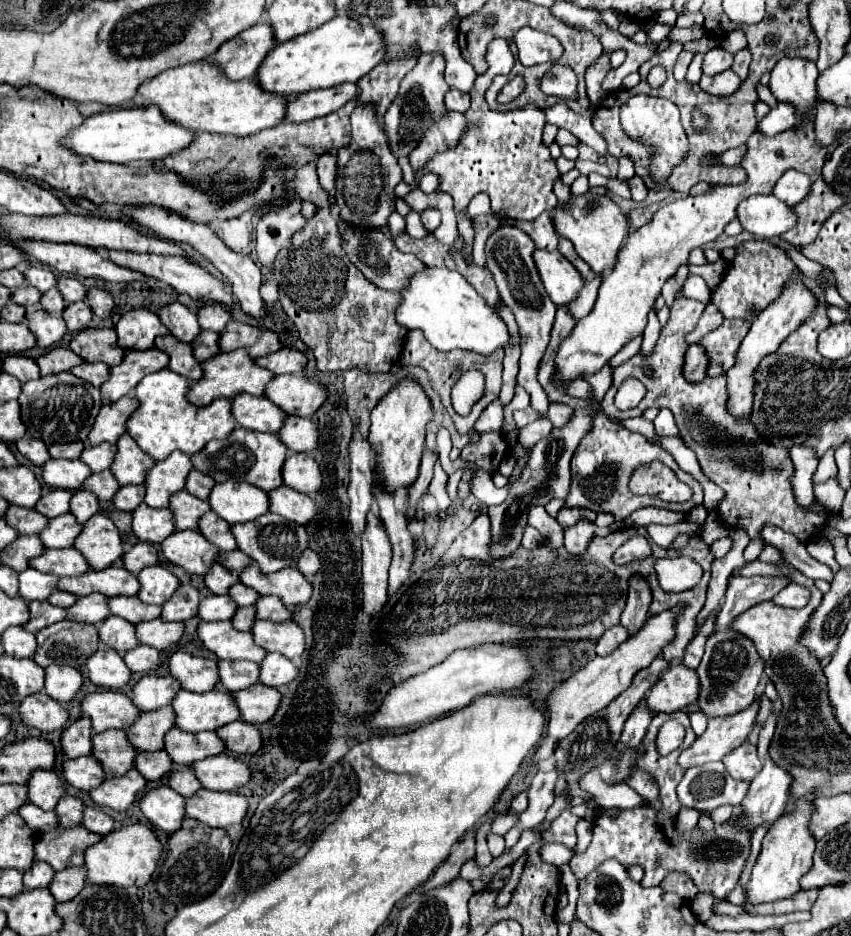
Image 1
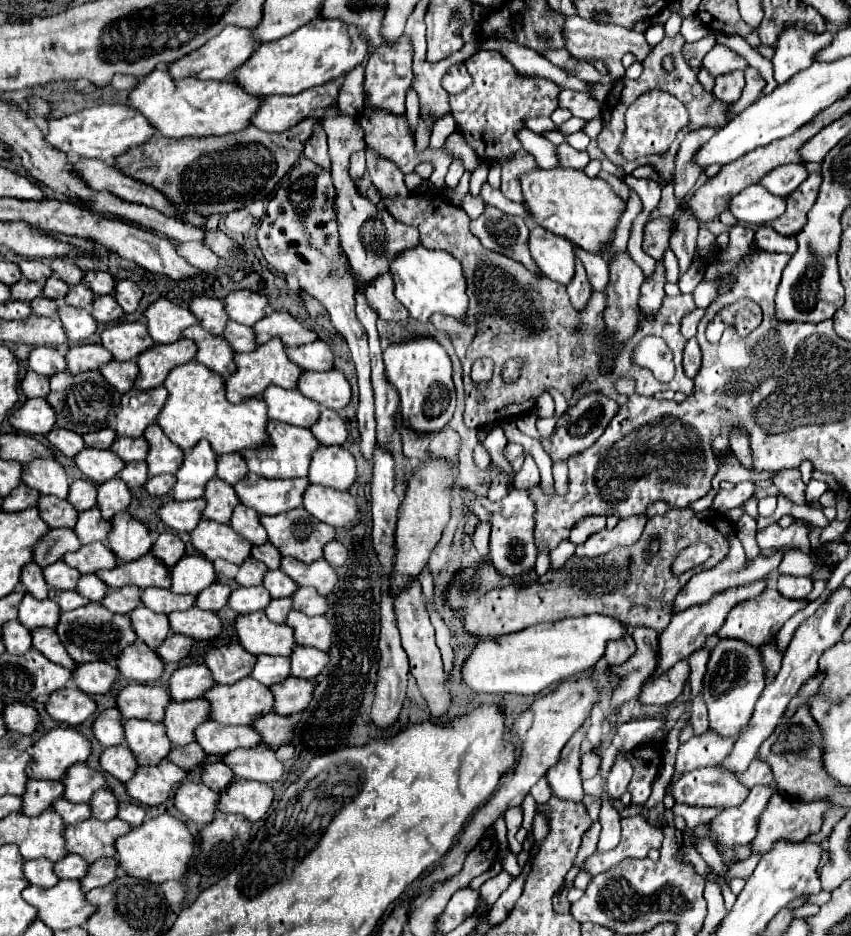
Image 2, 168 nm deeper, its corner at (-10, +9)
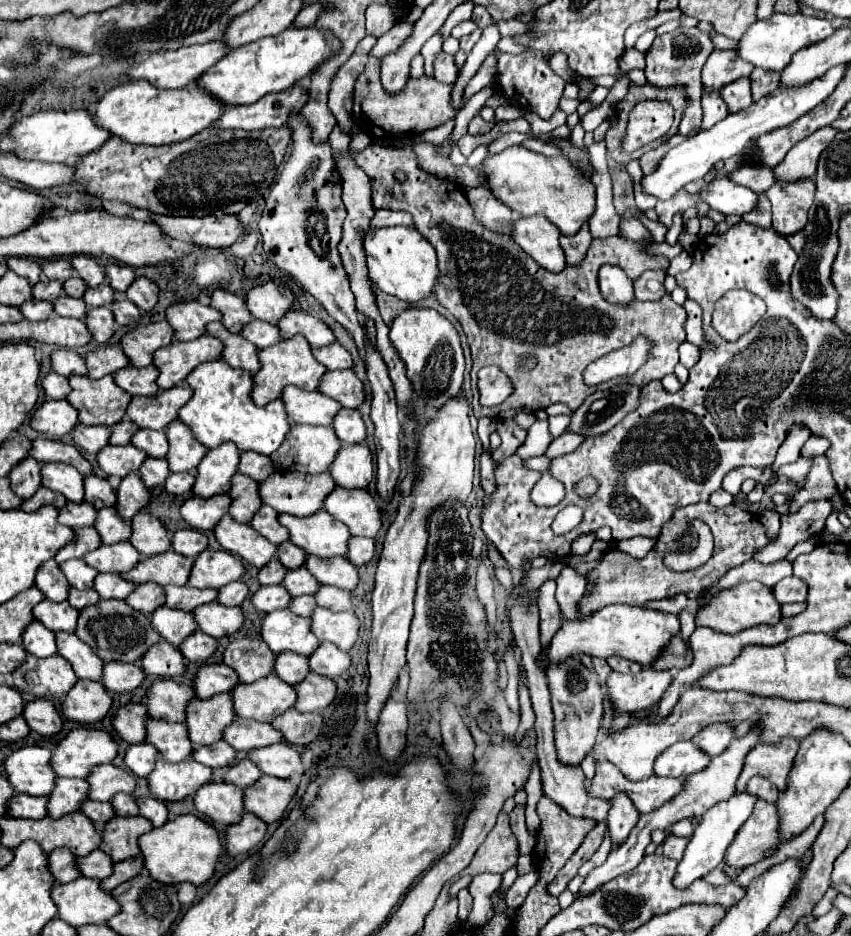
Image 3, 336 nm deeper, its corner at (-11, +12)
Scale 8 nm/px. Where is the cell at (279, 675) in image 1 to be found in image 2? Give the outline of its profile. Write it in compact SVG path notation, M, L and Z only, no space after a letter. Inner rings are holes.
M296 646L292 656L292 676L314 680L326 666L328 666L328 652L322 652L318 648L306 648Z

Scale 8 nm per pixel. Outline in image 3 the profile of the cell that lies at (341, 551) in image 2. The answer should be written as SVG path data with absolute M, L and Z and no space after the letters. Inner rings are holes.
M351 537L349 539L349 551L347 551L347 559L359 567L359 565L365 565L373 559L373 553L375 553L375 541L369 539L369 537Z

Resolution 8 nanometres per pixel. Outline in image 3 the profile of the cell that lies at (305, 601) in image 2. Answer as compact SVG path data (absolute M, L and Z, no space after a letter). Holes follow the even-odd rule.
M321 585L319 591L313 597L315 597L315 603L319 607L327 607L329 611L347 611L347 609L351 609L349 591L343 591L343 589L337 589L337 587Z

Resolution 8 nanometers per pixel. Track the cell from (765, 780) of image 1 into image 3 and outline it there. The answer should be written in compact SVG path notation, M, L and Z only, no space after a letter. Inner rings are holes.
M735 793L731 799L723 801L723 803L717 803L715 807L711 807L711 811L707 811L703 817L701 817L701 823L695 827L695 833L691 835L691 841L685 849L685 855L683 859L679 861L679 867L677 867L677 875L673 879L675 887L687 887L691 885L695 879L707 875L711 869L715 869L717 865L723 863L723 857L729 849L729 845L733 843L737 831L741 829L741 825L747 821L747 817L751 815L753 807L757 803L757 797L751 795L751 793Z

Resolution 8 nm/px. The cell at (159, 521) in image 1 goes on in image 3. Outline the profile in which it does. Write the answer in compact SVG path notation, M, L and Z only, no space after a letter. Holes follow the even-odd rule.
M219 493L207 499L199 497L189 497L181 505L181 517L197 531L207 531L213 529L215 523L227 513L229 507L229 495Z

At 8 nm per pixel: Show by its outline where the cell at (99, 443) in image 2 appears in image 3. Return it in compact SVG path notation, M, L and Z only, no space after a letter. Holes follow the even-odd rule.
M123 417L121 423L115 423L111 427L111 435L109 435L109 443L111 445L127 445L131 441L131 435L137 431L137 427L127 419Z

